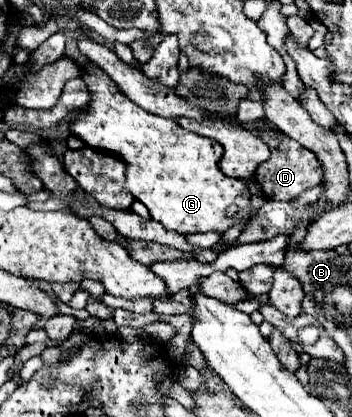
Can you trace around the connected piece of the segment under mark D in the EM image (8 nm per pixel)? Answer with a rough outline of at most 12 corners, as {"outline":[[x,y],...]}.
{"outline":[[261,137],[271,157],[255,179],[269,199],[293,201],[323,181],[313,151]]}

